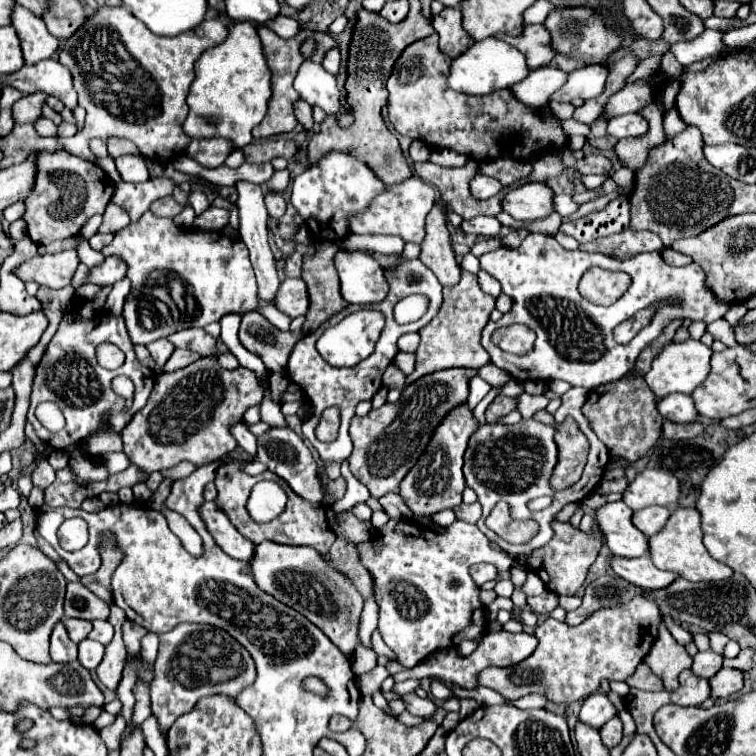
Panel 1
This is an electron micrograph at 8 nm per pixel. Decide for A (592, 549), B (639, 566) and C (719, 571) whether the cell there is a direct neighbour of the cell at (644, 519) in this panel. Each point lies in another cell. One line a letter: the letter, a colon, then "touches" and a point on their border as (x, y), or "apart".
A: apart
B: apart
C: touches (664, 526)

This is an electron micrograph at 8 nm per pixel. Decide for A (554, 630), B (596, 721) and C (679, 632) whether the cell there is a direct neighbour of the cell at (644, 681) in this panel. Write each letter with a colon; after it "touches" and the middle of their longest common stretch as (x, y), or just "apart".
A: touches (635, 671)
B: apart
C: apart

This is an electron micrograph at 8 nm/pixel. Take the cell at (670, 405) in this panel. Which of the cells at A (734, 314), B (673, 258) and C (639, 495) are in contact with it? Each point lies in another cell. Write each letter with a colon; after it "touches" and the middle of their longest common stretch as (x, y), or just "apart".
A: apart
B: apart
C: apart

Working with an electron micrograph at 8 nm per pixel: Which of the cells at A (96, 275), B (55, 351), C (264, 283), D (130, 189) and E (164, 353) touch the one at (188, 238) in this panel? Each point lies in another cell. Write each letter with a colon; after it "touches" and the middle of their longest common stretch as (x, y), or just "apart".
A: touches (121, 260)
B: touches (127, 330)
C: touches (250, 260)
D: touches (140, 216)
E: touches (155, 340)

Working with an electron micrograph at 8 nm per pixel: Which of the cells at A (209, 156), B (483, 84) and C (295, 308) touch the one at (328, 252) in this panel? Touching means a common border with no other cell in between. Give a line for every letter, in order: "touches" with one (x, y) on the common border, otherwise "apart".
A: apart
B: apart
C: touches (308, 294)

